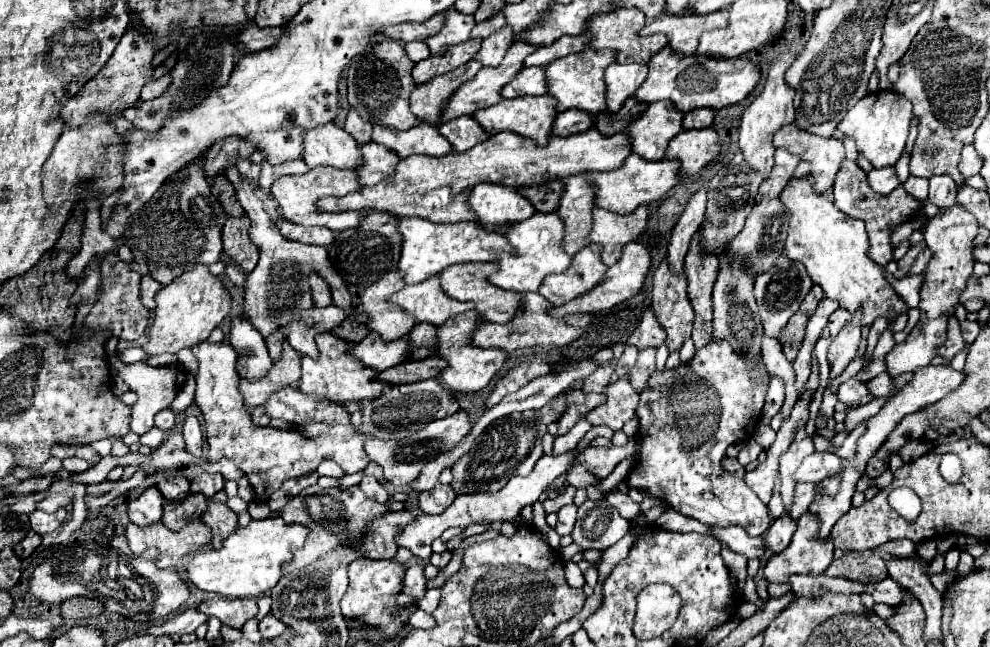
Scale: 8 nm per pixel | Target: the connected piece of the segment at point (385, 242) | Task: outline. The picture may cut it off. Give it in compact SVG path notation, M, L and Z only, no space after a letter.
M371 212L363 218L359 228L343 230L337 234L335 242L327 248L331 262L335 264L335 270L341 274L341 278L347 284L365 286L371 282L377 282L383 274L397 270L399 264L399 250L403 238L399 238L399 216L387 214L387 212Z

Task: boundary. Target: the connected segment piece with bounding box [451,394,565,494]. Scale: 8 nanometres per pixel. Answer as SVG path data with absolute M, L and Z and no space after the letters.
M559 394L537 412L509 414L487 426L483 434L475 440L475 446L453 464L451 488L457 494L475 494L475 490L497 492L509 482L511 476L515 474L527 476L533 470L535 462L543 456L541 438L547 432L547 424L555 422L561 416L563 408L565 408L565 394Z

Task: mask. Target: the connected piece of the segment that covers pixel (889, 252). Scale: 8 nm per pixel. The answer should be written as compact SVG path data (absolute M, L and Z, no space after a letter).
M845 160L843 168L839 170L837 174L837 180L835 180L835 186L833 186L833 194L835 194L835 206L839 210L843 210L845 214L853 216L853 218L859 218L865 222L867 226L867 234L869 234L869 240L871 240L871 250L869 250L869 256L881 264L881 266L887 266L891 260L893 260L893 244L891 244L891 234L897 226L905 224L907 220L913 220L917 210L923 206L917 198L904 192L903 187L897 187L891 194L887 196L881 196L881 194L875 194L871 190L871 186L867 184L867 176L865 172L857 166L857 162L851 162L851 160Z

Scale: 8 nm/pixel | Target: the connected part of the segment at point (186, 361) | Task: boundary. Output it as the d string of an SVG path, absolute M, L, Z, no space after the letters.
M191 348L182 349L176 355L178 357L178 362L186 368L189 374L195 376L198 370L198 363Z

